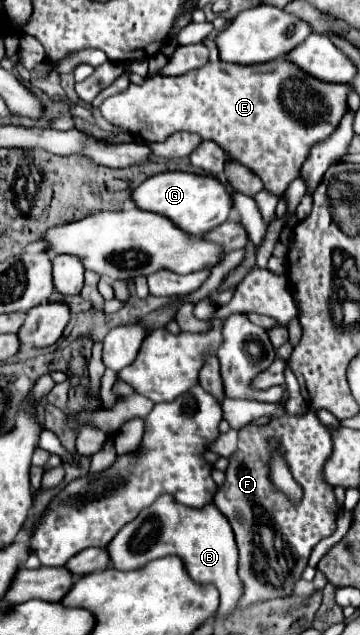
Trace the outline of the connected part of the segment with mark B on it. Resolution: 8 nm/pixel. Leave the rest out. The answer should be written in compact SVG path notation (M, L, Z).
M159 496L151 508L143 508L139 516L121 528L121 532L109 542L107 552L111 564L117 570L137 570L151 560L163 556L179 556L195 582L215 584L221 594L221 604L217 616L225 616L237 608L237 600L243 592L241 580L237 576L237 546L231 524L215 508L215 504L205 504L203 508L189 508L173 500L173 496Z

